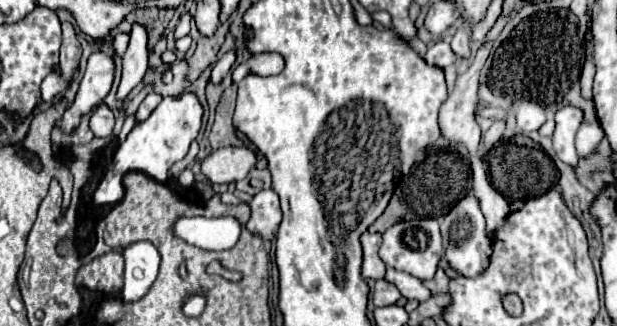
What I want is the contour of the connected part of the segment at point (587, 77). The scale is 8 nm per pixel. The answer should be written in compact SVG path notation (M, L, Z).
M589 57L587 63L584 63L581 74L581 91L583 91L583 97L587 97L587 99L591 99L593 75L595 75L595 65L593 65L593 61L591 61L591 57Z

